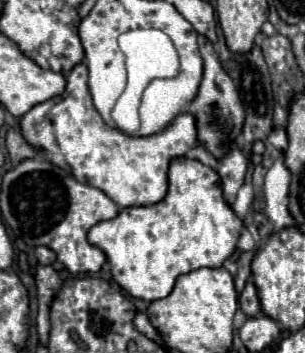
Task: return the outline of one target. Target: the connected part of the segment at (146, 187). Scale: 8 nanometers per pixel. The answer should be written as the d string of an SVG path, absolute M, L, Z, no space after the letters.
M85 63L75 65L67 75L67 89L63 97L49 99L45 103L35 105L29 113L25 113L19 119L23 137L39 147L43 155L57 167L73 173L81 183L87 183L91 187L101 189L109 199L113 199L119 207L149 207L153 203L159 203L165 199L167 181L169 181L169 163L173 159L181 159L197 147L197 123L193 123L193 115L183 113L179 115L173 125L169 125L165 131L149 135L149 137L131 137L119 129L111 129L105 125L101 115L97 115L97 109L93 107L93 99L89 99L89 87L85 87Z

